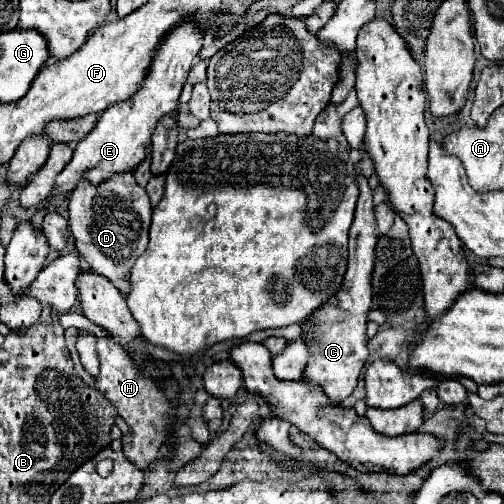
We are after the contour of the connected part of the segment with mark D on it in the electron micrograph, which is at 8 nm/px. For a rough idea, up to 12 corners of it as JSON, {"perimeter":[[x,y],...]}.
{"perimeter":[[133,170],[79,180],[79,254],[123,296],[147,248],[149,196]]}

